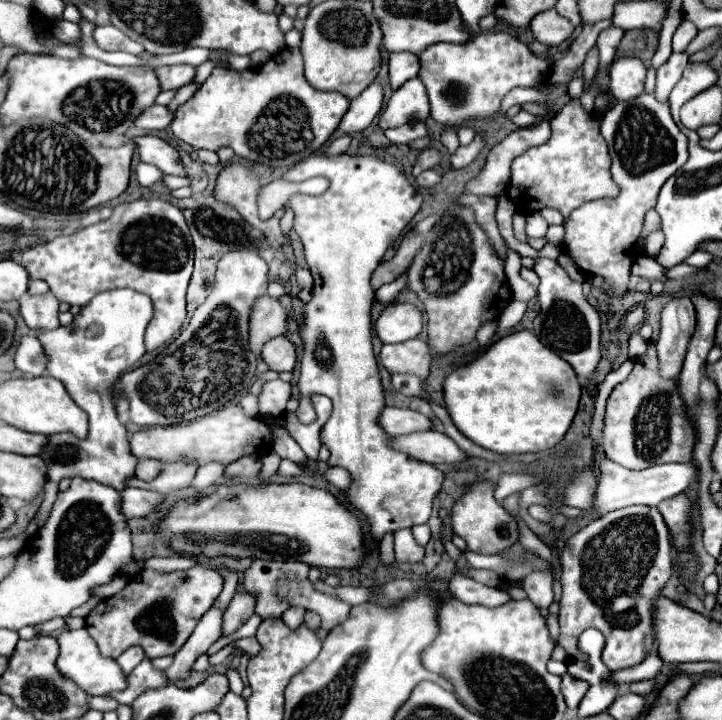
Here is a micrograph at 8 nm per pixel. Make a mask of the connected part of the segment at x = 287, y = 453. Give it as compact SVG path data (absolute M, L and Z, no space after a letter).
M279 428L277 434L275 434L275 442L273 442L273 452L277 452L281 458L287 458L299 466L307 464L309 458L303 454L303 450L299 448L299 444L287 434L285 428Z

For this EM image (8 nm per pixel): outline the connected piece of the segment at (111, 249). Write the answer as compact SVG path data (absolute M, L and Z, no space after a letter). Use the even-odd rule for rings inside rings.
M135 200L129 204L119 204L113 208L111 218L97 222L89 228L83 228L71 236L59 236L51 242L37 244L33 248L27 248L23 252L23 268L29 272L31 278L41 278L49 284L51 292L59 302L67 302L69 306L87 306L89 300L111 288L119 286L131 286L133 290L139 290L147 296L151 296L153 290L153 304L155 304L155 316L147 326L147 336L145 336L145 346L147 352L167 344L173 334L181 328L185 322L185 290L193 272L193 240L185 222L183 212L173 206L167 200ZM43 248L55 248L63 252L43 252Z

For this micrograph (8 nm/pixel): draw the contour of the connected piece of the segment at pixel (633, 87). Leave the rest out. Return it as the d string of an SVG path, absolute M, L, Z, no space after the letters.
M617 58L609 68L609 92L615 100L631 100L643 94L645 64L639 58Z

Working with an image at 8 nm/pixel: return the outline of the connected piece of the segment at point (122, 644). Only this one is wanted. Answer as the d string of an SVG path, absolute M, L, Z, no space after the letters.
M193 566L189 570L179 570L179 572L157 572L147 568L147 570L141 570L135 578L131 578L121 592L101 600L93 608L93 612L87 614L85 628L91 634L91 638L97 642L105 658L117 658L131 646L141 646L147 658L169 656L169 654L175 654L187 642L193 628L197 626L197 618L201 618L213 606L221 590L223 590L221 574L207 566Z

